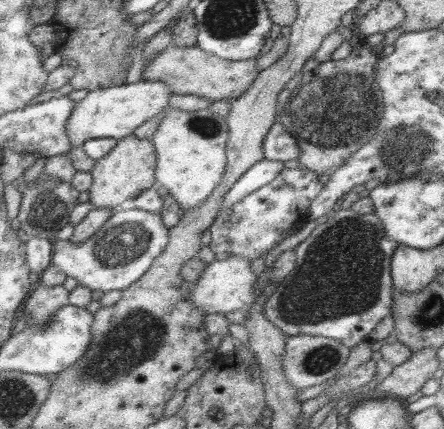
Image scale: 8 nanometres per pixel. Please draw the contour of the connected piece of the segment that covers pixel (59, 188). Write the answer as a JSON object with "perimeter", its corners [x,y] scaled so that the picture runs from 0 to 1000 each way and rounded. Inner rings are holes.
{"perimeter":[[[92,410],[86,420],[47,427],[38,436],[47,452],[47,478],[36,506],[45,520],[45,534],[68,552],[88,552],[119,559],[126,543],[155,520],[155,506],[169,483],[176,448],[164,441],[155,424],[137,427],[124,417]]]}

